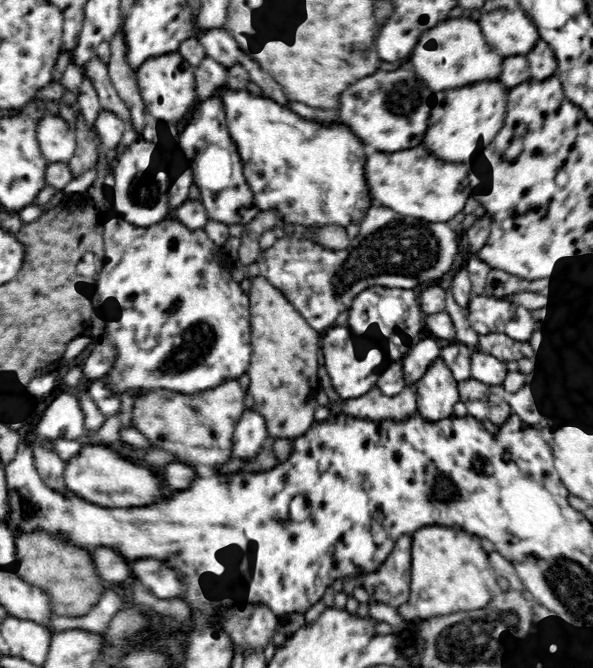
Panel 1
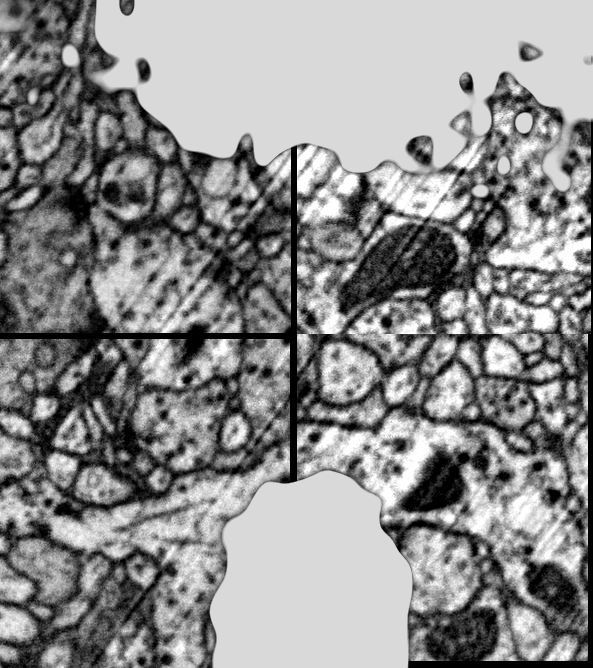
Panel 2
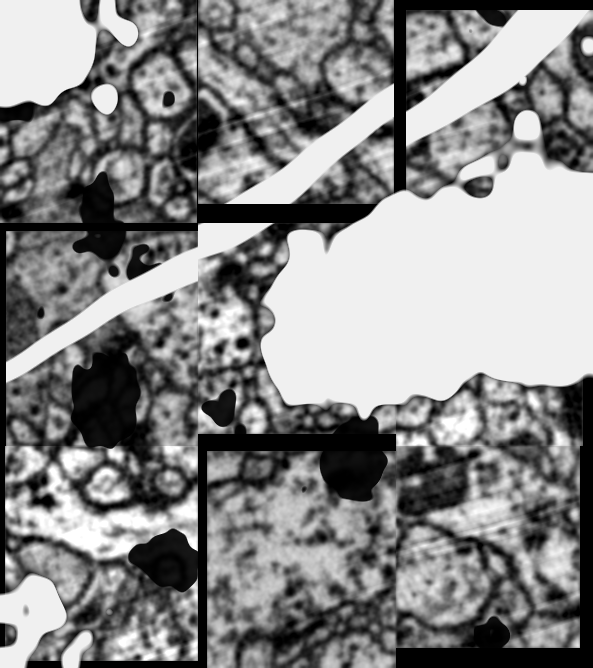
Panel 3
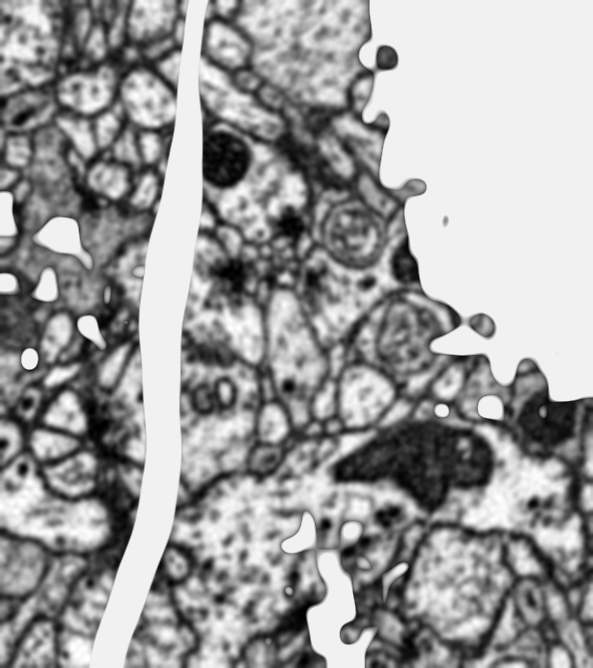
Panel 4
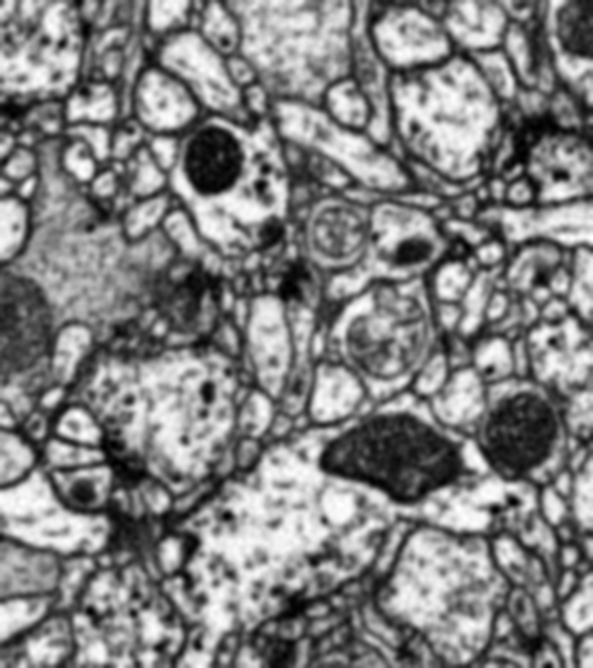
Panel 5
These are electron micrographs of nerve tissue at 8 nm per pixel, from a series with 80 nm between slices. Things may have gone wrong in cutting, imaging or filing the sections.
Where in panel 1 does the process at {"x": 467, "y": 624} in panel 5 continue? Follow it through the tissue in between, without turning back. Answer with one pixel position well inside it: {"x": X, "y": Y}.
{"x": 452, "y": 572}

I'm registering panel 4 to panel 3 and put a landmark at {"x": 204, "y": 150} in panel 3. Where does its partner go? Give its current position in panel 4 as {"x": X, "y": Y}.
{"x": 228, "y": 179}

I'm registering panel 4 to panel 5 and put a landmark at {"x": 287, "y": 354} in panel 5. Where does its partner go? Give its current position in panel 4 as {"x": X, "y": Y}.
{"x": 308, "y": 358}

